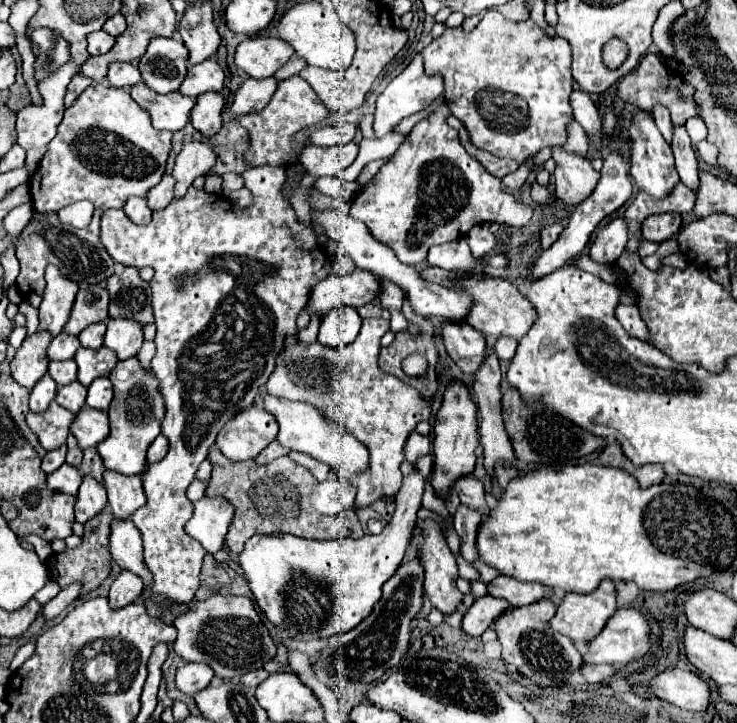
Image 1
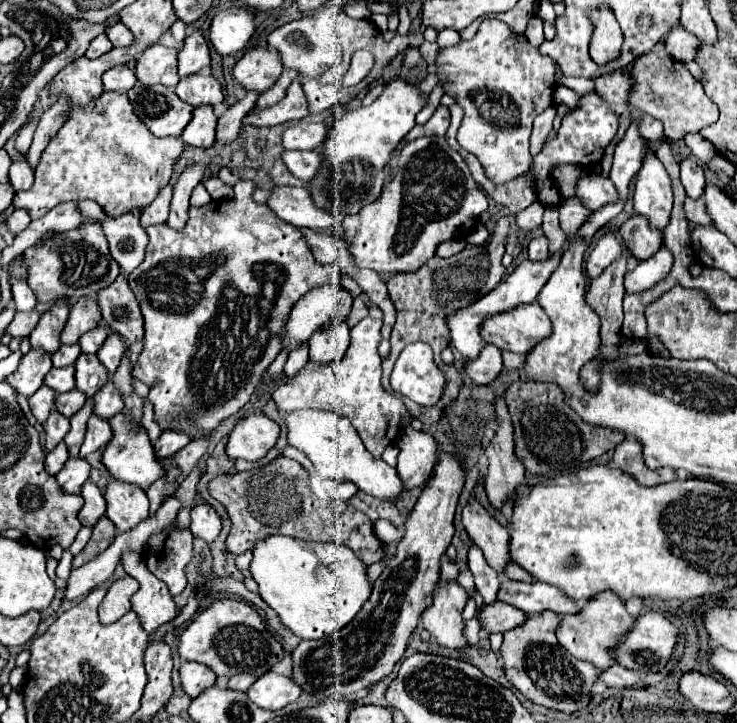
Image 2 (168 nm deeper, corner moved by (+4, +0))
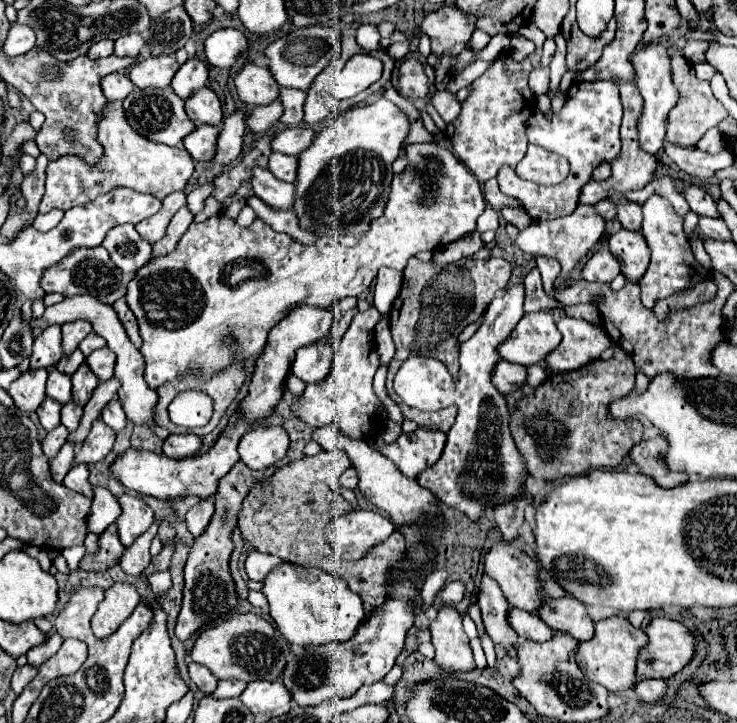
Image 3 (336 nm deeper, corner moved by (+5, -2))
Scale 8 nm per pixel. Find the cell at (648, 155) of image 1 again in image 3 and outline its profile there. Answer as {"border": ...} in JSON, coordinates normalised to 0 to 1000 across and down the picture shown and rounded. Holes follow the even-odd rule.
{"border":[[[883,271],[875,282],[872,282],[872,315],[870,324],[875,326],[881,346],[883,346],[883,365],[875,376],[875,382],[870,385],[870,418],[875,426],[886,426],[891,415],[908,412],[919,404],[935,401],[940,398],[946,390],[957,387],[962,373],[954,371],[935,340],[932,324],[927,318],[927,302],[916,296],[913,285],[900,277],[897,271]]]}

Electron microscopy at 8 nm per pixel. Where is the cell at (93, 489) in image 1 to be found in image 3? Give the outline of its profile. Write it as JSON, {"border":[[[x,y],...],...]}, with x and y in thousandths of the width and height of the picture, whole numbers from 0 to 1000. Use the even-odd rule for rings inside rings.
{"border":[[[129,675],[129,689],[123,708],[118,714],[118,730],[126,739],[137,739],[148,725],[153,725],[164,711],[159,689],[145,675]]]}

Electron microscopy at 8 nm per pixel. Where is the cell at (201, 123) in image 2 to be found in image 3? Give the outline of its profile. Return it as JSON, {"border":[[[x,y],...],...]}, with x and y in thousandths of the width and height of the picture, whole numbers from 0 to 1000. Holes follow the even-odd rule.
{"border":[[[267,174],[251,194],[248,202],[251,207],[259,213],[262,221],[289,221],[292,216],[292,205],[294,205],[294,188],[297,188],[297,177],[294,174]]]}

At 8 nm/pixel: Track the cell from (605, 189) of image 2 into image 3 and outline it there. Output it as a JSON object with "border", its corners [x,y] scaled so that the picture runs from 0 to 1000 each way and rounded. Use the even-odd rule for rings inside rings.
{"border":[[[832,266],[829,271],[834,279],[840,279],[840,307],[848,318],[856,318],[856,321],[867,321],[870,318],[870,307],[872,307],[872,296],[870,296],[870,285],[859,282],[859,279],[851,279],[845,277],[837,266]]]}

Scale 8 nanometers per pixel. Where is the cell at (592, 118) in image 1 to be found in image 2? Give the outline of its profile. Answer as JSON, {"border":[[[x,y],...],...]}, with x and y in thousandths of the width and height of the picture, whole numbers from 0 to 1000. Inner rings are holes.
{"border":[[[763,116],[754,119],[754,124],[752,124],[752,136],[760,138],[763,144],[768,144],[773,152],[779,152],[779,149],[784,147],[784,141],[787,141],[787,133],[784,133],[779,124],[773,124],[771,119],[763,119]]]}

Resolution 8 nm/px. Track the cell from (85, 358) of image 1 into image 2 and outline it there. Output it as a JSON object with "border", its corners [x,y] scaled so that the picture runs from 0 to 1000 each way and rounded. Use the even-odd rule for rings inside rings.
{"border":[[[109,490],[103,498],[103,537],[117,548],[128,548],[147,526],[147,512],[133,501],[130,490]]]}

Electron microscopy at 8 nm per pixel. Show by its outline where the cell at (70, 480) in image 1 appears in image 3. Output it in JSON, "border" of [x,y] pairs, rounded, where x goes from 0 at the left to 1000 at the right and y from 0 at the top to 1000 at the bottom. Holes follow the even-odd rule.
{"border":[[[104,642],[96,647],[96,653],[88,658],[85,669],[96,678],[110,680],[118,689],[126,689],[126,672],[121,667],[121,647],[115,642]]]}

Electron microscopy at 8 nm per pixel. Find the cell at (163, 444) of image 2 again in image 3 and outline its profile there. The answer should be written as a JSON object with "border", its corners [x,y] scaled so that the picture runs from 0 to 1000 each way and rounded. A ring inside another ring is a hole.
{"border":[[[248,600],[248,603],[229,603],[221,614],[221,625],[229,633],[254,633],[254,631],[265,631],[273,622],[275,611],[270,603],[265,600]]]}

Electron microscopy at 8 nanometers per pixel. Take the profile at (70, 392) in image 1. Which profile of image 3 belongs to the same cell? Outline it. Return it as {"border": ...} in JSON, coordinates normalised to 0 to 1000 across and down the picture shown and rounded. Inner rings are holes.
{"border":[[[88,559],[85,567],[83,567],[83,586],[94,595],[94,598],[102,598],[104,589],[107,589],[107,581],[110,581],[110,573],[113,573],[113,564],[107,559]]]}

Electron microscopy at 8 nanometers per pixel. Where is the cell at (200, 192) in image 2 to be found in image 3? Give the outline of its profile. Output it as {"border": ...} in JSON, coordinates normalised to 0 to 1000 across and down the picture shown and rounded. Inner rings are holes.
{"border":[[[281,274],[281,279],[278,279],[278,290],[273,293],[273,296],[267,296],[265,299],[265,307],[275,307],[275,304],[281,304],[281,302],[286,302],[286,299],[292,299],[292,296],[297,296],[300,293],[300,282],[292,277],[292,274]]]}

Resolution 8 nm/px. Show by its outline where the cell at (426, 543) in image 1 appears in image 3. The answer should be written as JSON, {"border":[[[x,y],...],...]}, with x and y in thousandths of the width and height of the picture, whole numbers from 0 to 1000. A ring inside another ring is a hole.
{"border":[[[601,838],[590,860],[585,860],[585,888],[590,893],[590,918],[604,929],[642,929],[642,902],[626,863],[626,849]]]}

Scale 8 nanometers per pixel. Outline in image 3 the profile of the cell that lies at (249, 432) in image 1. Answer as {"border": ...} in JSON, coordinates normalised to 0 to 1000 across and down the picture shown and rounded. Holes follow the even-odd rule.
{"border":[[[349,589],[324,611],[324,631],[343,650],[360,650],[392,622],[392,600],[384,589]]]}

